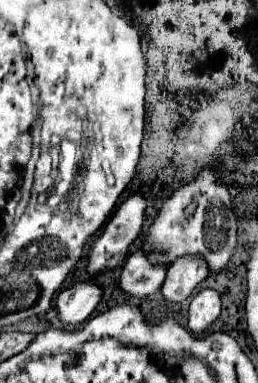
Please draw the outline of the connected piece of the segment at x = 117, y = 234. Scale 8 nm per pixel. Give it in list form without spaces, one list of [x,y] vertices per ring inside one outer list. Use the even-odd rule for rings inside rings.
[[[133,193],[119,205],[117,215],[113,213],[103,233],[91,245],[89,263],[87,263],[87,271],[91,275],[123,265],[129,247],[143,231],[145,207],[147,201],[143,193]]]

